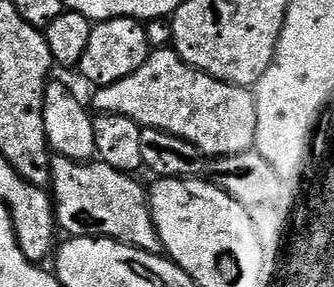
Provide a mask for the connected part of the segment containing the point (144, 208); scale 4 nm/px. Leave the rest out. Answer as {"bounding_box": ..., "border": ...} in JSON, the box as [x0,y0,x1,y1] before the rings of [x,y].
{"bounding_box":[49,156,163,254],"border":[[[52,156],[49,189],[53,194],[55,220],[58,228],[62,232],[64,229],[67,235],[71,237],[104,237],[105,239],[120,241],[126,245],[134,245],[135,248],[146,253],[162,254],[163,244],[157,235],[157,227],[151,218],[148,190],[142,189],[135,180],[136,178],[132,174],[122,173],[102,163],[84,163]]]}

